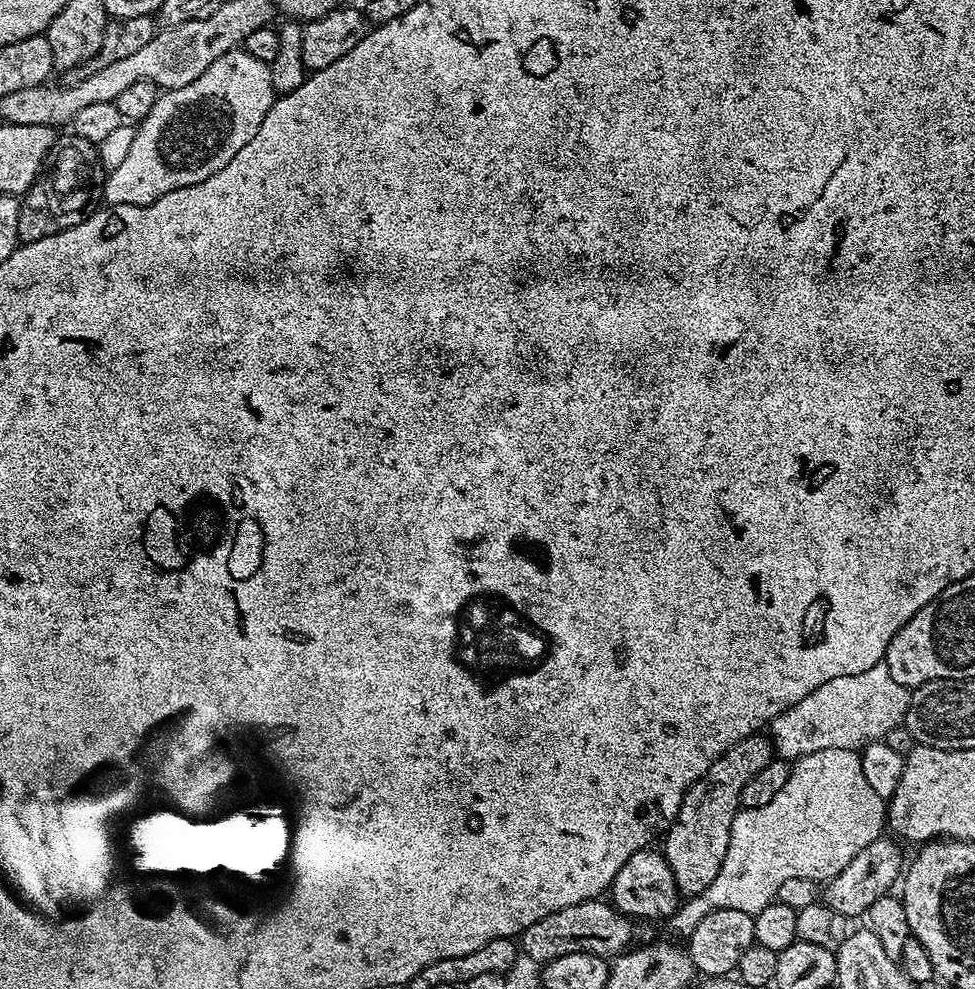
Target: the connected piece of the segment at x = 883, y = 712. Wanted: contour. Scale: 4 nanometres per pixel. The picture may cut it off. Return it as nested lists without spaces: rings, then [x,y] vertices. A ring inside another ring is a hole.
[[[883,662],[862,670],[862,674],[833,678],[772,719],[770,739],[775,755],[795,762],[818,750],[860,750],[865,744],[883,741],[903,725],[911,697],[910,689],[892,677]]]

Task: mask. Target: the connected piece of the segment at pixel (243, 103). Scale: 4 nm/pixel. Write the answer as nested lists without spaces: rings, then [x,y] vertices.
[[[243,47],[234,48],[231,52],[222,54],[206,70],[206,74],[198,74],[190,86],[169,88],[161,91],[160,97],[154,102],[154,110],[139,121],[136,137],[130,146],[130,158],[124,159],[118,170],[107,173],[104,182],[104,200],[108,202],[127,202],[130,206],[153,204],[162,194],[170,194],[170,190],[182,190],[182,186],[194,186],[198,182],[206,182],[254,134],[258,134],[258,126],[262,126],[262,118],[270,110],[277,93],[270,82],[269,64],[254,58],[254,54],[245,52]]]

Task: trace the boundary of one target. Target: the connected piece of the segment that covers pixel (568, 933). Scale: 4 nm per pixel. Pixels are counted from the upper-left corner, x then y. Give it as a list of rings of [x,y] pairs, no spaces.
[[[597,898],[578,902],[578,906],[566,906],[554,914],[546,914],[546,918],[538,918],[534,926],[530,926],[525,932],[520,933],[518,937],[519,947],[532,960],[537,960],[537,965],[543,966],[549,964],[554,958],[562,958],[562,954],[598,954],[605,958],[615,958],[629,947],[628,939],[632,936],[633,921],[629,917],[622,915],[617,908],[612,907],[611,903]]]

